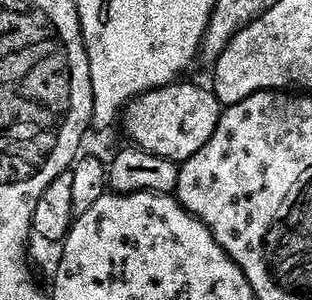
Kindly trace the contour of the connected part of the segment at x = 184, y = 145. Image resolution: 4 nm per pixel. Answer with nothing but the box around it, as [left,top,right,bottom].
[122,79,222,163]

